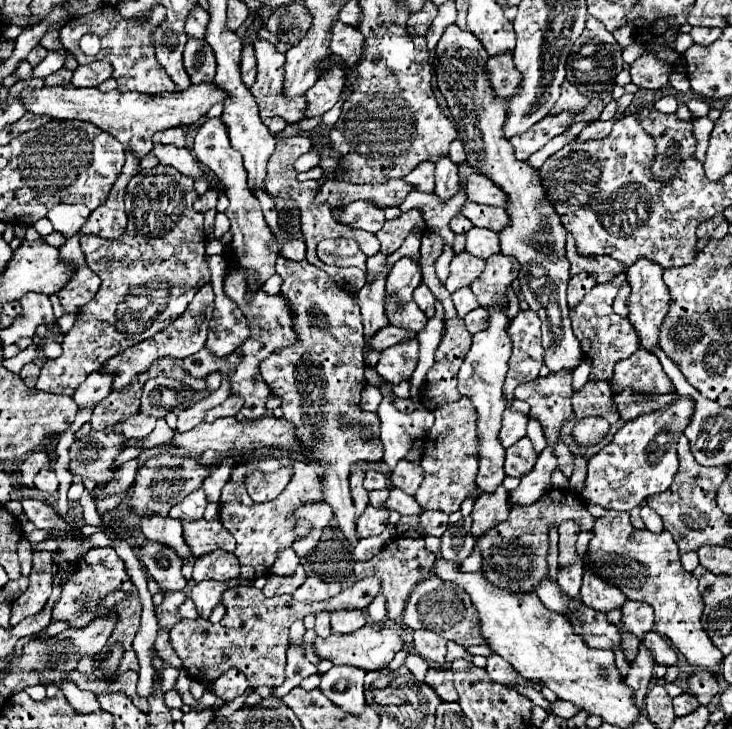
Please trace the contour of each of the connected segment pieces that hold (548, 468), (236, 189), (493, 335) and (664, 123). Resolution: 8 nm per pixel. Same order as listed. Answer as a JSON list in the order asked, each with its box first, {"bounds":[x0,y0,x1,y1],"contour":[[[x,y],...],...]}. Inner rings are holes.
[{"bounds":[510,448,556,504],"contour":[[[546,448],[542,454],[538,454],[538,460],[526,476],[522,476],[522,482],[516,490],[510,492],[512,504],[532,504],[536,502],[546,490],[552,488],[552,472],[556,470],[556,460],[550,448]]]},{"bounds":[192,118,280,292],"contour":[[[208,118],[200,126],[198,134],[194,136],[194,148],[192,148],[192,152],[198,158],[198,162],[202,162],[204,166],[208,166],[218,176],[220,184],[224,186],[224,194],[230,200],[230,206],[226,210],[226,216],[232,222],[232,226],[230,226],[230,232],[232,232],[232,248],[238,254],[240,264],[244,268],[248,268],[248,270],[252,270],[252,272],[258,274],[248,284],[250,286],[250,292],[256,292],[276,272],[274,270],[274,264],[276,264],[276,258],[280,256],[280,250],[278,250],[276,236],[272,234],[272,230],[264,222],[264,216],[262,216],[258,198],[246,186],[246,170],[242,166],[242,156],[240,156],[240,152],[236,152],[230,146],[230,138],[226,136],[226,124],[222,124],[220,118]]]},{"bounds":[458,306,512,492],"contour":[[[508,306],[506,308],[486,308],[488,310],[488,326],[474,334],[472,348],[466,354],[466,360],[458,372],[458,390],[468,396],[478,412],[478,488],[482,492],[494,492],[496,486],[506,478],[504,474],[504,448],[498,440],[498,428],[502,422],[502,412],[508,408],[508,400],[504,398],[504,378],[508,370],[508,360],[512,352],[510,336],[508,336]]]},{"bounds":[636,103,696,176],"contour":[[[651,103],[646,105],[638,108],[636,118],[656,142],[656,158],[652,162],[652,176],[656,176],[656,162],[664,162],[666,148],[672,140],[682,144],[682,158],[690,158],[696,150],[696,138],[692,120],[680,120],[676,114],[662,114]]]}]

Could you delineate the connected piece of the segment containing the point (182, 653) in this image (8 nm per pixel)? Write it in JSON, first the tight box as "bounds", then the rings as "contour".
{"bounds":[170,578,380,688],"contour":[[[362,578],[352,588],[342,590],[338,596],[326,602],[296,602],[290,594],[266,598],[253,586],[238,586],[223,594],[226,614],[218,624],[212,624],[206,618],[184,618],[170,630],[170,642],[190,678],[200,684],[212,684],[220,674],[230,668],[236,668],[246,674],[252,688],[274,688],[280,686],[286,678],[284,668],[288,652],[288,628],[294,620],[302,620],[306,614],[316,614],[322,610],[364,610],[378,594],[380,582],[376,578]]]}

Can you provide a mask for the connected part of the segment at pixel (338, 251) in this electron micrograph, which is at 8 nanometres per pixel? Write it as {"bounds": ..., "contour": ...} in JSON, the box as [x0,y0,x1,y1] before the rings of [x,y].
{"bounds":[318,240,366,272],"contour":[[[322,240],[318,244],[318,258],[334,266],[358,266],[366,272],[366,256],[360,252],[354,240]]]}

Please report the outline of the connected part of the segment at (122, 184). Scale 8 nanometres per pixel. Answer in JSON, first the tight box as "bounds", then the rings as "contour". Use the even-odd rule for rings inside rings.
{"bounds":[80,150,140,238],"contour":[[[126,150],[126,164],[110,190],[110,196],[106,198],[104,204],[100,204],[86,220],[86,224],[80,228],[80,234],[94,234],[102,238],[118,238],[124,228],[126,228],[126,212],[124,212],[124,194],[126,194],[126,184],[130,182],[132,176],[136,176],[140,170],[138,158],[134,152]]]}

